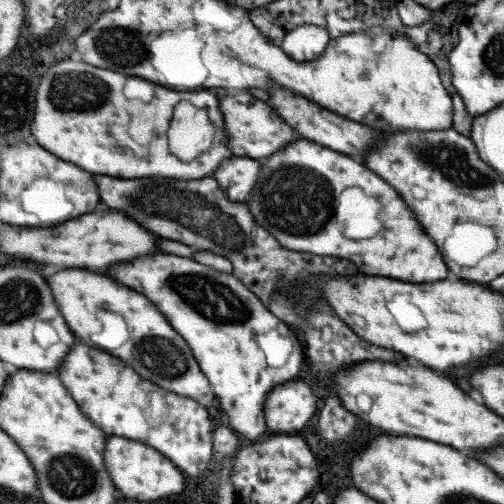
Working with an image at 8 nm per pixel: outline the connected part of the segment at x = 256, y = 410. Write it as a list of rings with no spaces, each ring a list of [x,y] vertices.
[[[155,254],[137,258],[135,266],[125,262],[125,280],[119,280],[127,288],[135,288],[161,311],[169,327],[187,343],[198,367],[211,385],[217,398],[225,424],[245,440],[257,442],[265,437],[266,424],[263,405],[267,394],[275,386],[295,379],[304,359],[299,333],[280,319],[275,318],[246,285],[228,270],[221,272],[201,266],[189,258],[177,258],[173,254]]]

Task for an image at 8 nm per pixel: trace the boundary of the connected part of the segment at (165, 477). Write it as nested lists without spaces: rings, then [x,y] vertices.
[[[109,436],[105,440],[103,457],[105,470],[113,482],[114,488],[122,496],[135,498],[135,500],[149,500],[149,502],[162,503],[169,496],[177,494],[183,488],[184,474],[168,458],[146,444],[139,444],[133,440],[117,436]]]

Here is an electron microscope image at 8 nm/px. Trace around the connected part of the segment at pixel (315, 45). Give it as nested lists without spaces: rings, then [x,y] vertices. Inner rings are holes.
[[[299,25],[282,38],[280,49],[295,62],[309,62],[324,53],[330,41],[328,32],[319,26]]]

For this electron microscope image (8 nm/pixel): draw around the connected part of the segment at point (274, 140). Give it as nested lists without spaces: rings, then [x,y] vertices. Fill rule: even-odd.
[[[247,90],[228,91],[218,100],[218,109],[223,119],[223,131],[226,134],[226,145],[233,157],[264,159],[283,148],[298,134],[281,117],[267,106],[267,102],[253,97]]]

